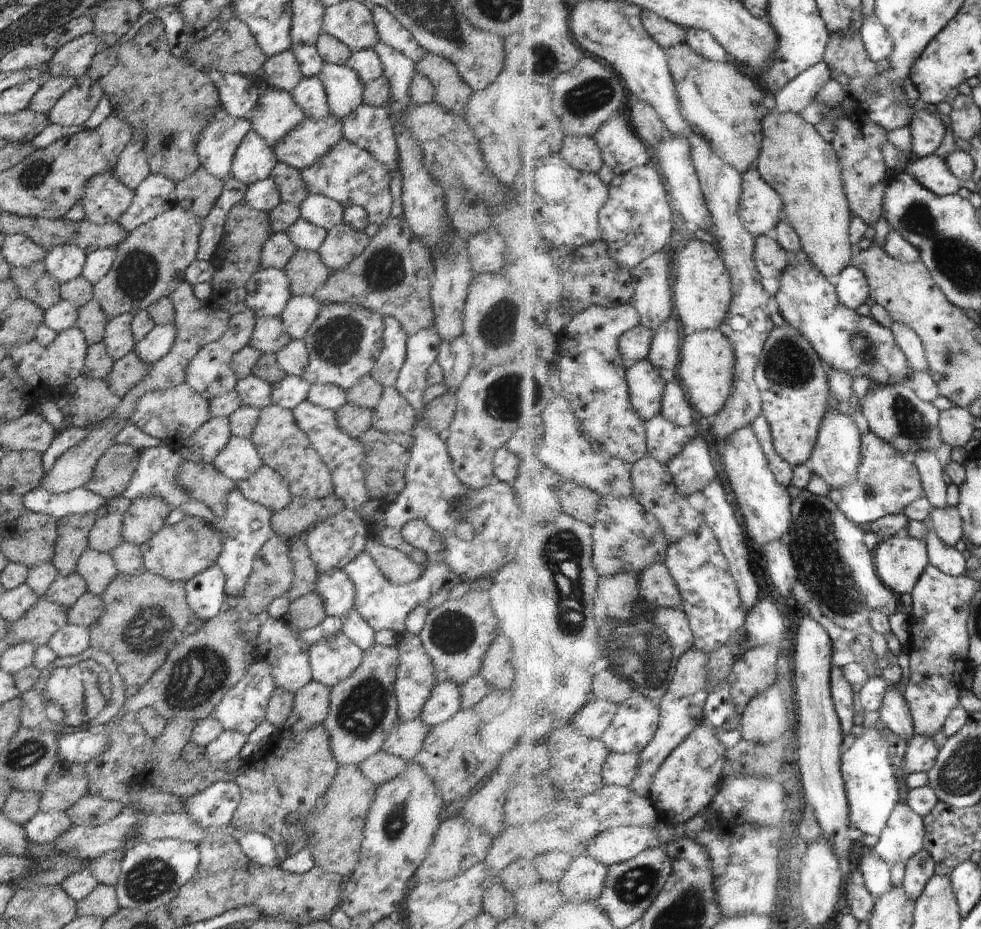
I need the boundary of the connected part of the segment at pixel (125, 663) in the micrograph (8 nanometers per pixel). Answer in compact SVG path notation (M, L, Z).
M146 570L136 576L116 575L100 598L104 601L104 614L89 626L90 647L107 652L115 660L128 689L127 698L150 680L166 660L168 648L205 624L188 606L185 582L172 582Z

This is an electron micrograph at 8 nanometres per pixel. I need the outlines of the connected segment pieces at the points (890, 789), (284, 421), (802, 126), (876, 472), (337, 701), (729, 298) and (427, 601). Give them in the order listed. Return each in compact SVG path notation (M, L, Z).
M864 727L853 745L843 754L843 773L852 805L852 824L866 834L881 837L902 800L902 780L896 778L899 774L894 772L894 765L882 728Z
M274 403L261 409L258 424L250 438L263 464L288 481L293 497L322 500L333 495L332 475L320 455L312 448L308 436L298 428L290 409Z
M776 112L764 119L765 140L758 168L762 176L786 198L786 220L800 233L809 259L828 278L840 276L854 263L851 240L853 210L843 177L843 164L834 142L822 138L803 114Z
M874 430L863 434L863 459L856 480L844 488L830 493L832 500L858 524L872 524L888 515L907 514L914 500L926 494L925 484L919 465L908 460L894 444L878 436Z
M374 644L374 648L363 652L362 662L352 676L330 689L329 712L323 726L330 737L332 754L340 765L359 765L368 756L383 750L384 741L400 721L395 693L398 665L397 646Z
M692 239L680 252L675 272L675 306L686 328L695 331L719 329L727 321L736 296L731 269L720 249L710 242Z
M412 520L406 523L401 530L401 537L418 550L425 554L425 568L420 574L418 580L408 585L394 586L380 572L380 569L374 564L374 560L366 552L356 556L352 562L348 562L343 570L346 576L354 583L356 610L362 618L368 622L368 626L375 631L390 630L402 634L405 627L405 620L420 604L426 606L426 610L434 610L440 604L444 604L449 599L449 590L452 590L462 580L467 580L463 575L458 575L444 562L444 540L424 522L424 520Z

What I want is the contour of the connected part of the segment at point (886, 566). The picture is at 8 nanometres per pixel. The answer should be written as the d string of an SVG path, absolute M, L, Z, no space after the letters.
M910 533L898 534L888 540L880 541L874 553L880 576L897 595L908 594L908 592L913 594L916 585L923 578L924 572L932 565L928 541L918 540Z

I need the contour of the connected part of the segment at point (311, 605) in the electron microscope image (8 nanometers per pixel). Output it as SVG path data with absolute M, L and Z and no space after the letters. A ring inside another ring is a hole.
M313 591L290 602L288 612L282 619L290 626L292 632L304 632L324 620L327 615L324 606L321 597Z

